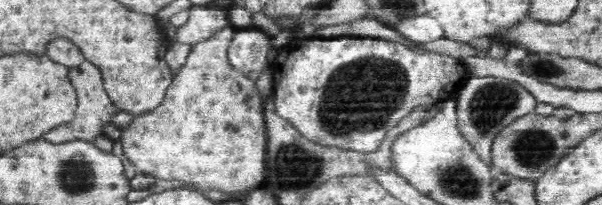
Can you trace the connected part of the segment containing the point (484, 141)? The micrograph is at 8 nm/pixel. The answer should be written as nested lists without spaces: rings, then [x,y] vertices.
[[[470,77],[456,98],[457,128],[479,158],[492,167],[491,146],[497,133],[516,119],[534,111],[537,100],[517,81],[498,77]]]

